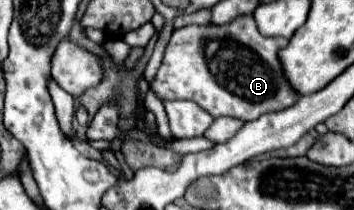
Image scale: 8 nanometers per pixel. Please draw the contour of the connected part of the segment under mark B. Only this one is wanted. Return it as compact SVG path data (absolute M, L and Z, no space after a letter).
M237 17L235 21L217 27L217 25L187 25L181 29L175 29L171 35L171 41L165 49L163 63L159 67L159 73L155 81L151 83L151 89L159 99L185 99L193 101L199 107L203 107L213 117L237 117L243 121L253 121L259 115L281 111L291 107L295 101L299 101L301 95L297 95L291 87L291 83L285 77L283 65L279 61L279 51L287 47L287 39L283 37L263 37L257 31L253 17Z

